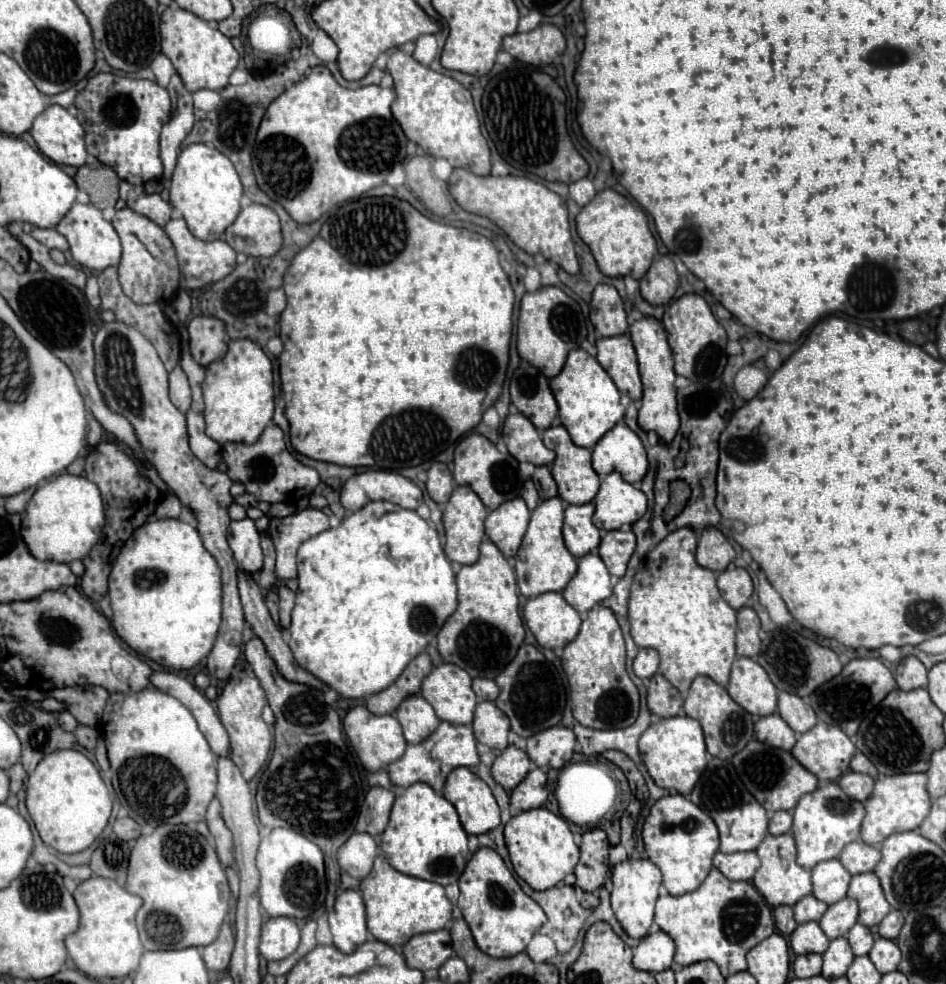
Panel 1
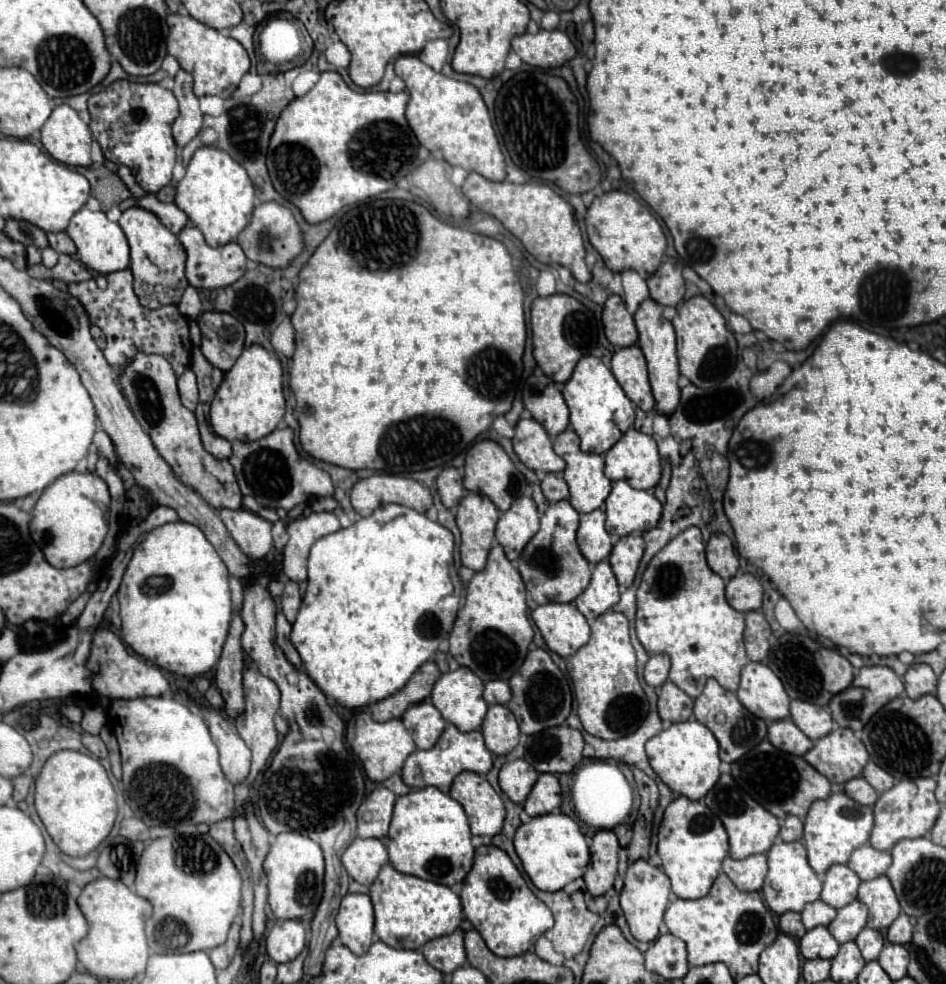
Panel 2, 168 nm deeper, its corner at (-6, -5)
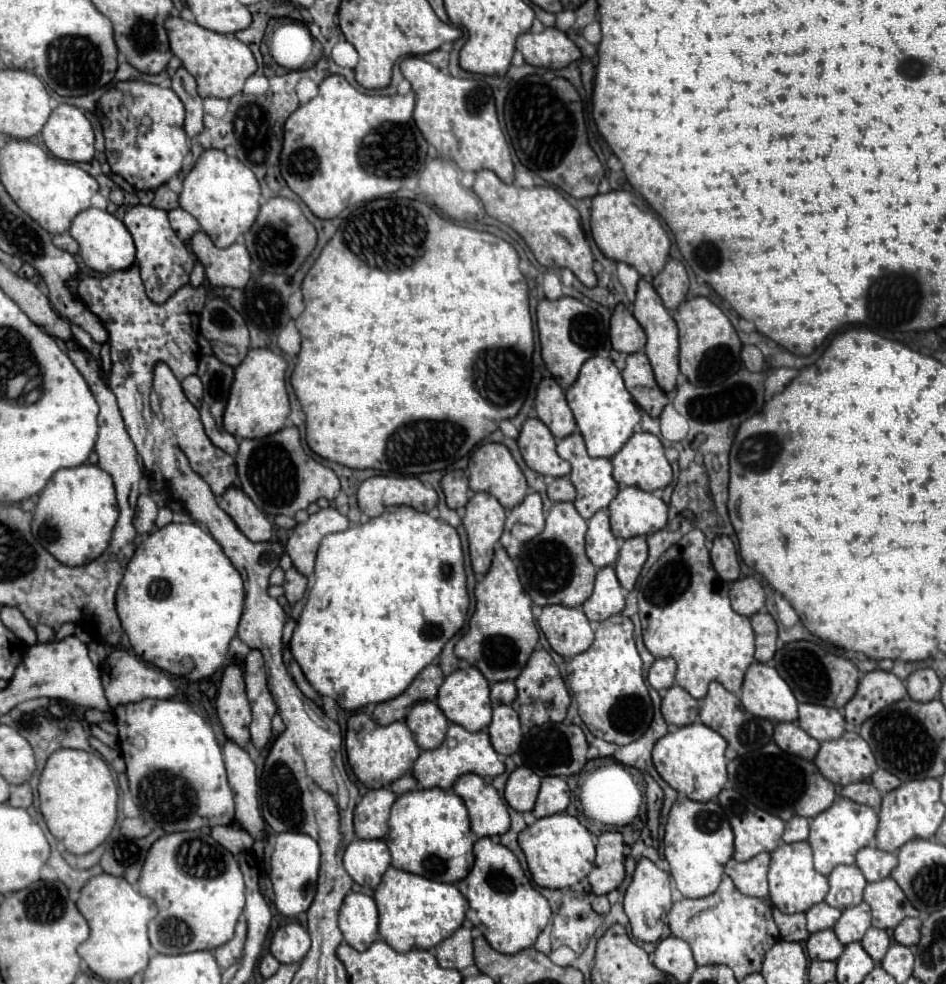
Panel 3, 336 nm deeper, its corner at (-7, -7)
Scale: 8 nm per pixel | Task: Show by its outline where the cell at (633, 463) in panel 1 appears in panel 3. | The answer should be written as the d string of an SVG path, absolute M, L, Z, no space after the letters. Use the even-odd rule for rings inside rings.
M645 431L633 433L631 439L611 457L611 463L613 463L613 479L623 487L631 485L631 487L639 487L651 493L651 491L667 487L673 479L671 465L665 459L665 449L653 433L645 433Z

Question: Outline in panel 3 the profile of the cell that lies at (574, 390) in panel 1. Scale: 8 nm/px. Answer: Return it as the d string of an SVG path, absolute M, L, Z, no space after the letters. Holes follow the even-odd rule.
M587 359L579 371L577 381L565 391L565 395L591 457L613 457L633 435L635 425L641 421L641 409L633 403L633 397L623 385L621 371L613 365L611 359Z

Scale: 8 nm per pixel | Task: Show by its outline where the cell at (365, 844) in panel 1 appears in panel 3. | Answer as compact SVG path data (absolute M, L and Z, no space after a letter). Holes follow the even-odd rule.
M355 839L345 851L345 871L361 887L375 889L391 865L391 853L385 841L381 839Z

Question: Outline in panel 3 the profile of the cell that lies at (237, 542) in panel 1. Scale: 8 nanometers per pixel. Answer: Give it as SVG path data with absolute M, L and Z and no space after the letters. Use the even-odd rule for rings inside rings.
M231 487L221 497L217 497L217 505L233 519L237 529L251 541L269 541L273 535L273 527L267 517L243 495L241 489Z

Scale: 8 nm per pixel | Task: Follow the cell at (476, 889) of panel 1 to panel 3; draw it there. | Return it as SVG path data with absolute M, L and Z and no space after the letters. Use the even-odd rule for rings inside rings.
M489 837L475 843L475 865L471 873L459 881L459 891L469 903L467 919L483 933L487 943L505 955L515 955L535 945L537 935L549 925L551 907L543 895L533 889L525 877L517 857L501 843L493 843Z

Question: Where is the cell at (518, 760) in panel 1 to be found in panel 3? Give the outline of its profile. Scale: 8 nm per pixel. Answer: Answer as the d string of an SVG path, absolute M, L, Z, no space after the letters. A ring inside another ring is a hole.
M525 765L517 767L505 783L505 799L515 811L531 811L539 793L541 779Z

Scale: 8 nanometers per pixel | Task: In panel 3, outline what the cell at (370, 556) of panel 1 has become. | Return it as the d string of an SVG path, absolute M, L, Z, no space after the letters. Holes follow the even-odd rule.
M407 505L387 507L387 511L383 511L383 515L373 517L363 525L349 527L347 531L331 533L319 545L315 573L313 573L313 587L309 591L309 599L303 607L303 613L297 621L297 629L293 631L291 653L293 653L295 661L301 665L307 681L315 687L317 693L335 699L339 703L339 707L343 707L347 711L357 711L369 703L383 703L383 701L389 701L389 699L401 695L409 687L409 683L417 677L417 673L423 667L431 665L439 657L443 645L463 627L467 609L469 609L469 597L467 597L467 587L465 587L463 553L461 553L461 543L459 543L457 531L449 523L431 519L427 513L415 511L413 507L407 507Z

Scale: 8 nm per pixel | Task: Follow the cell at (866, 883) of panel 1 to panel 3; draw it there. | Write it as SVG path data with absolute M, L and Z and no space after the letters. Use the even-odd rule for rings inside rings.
M891 877L867 883L863 899L871 907L873 927L879 929L893 929L905 917L919 917L919 911L911 907L901 887Z

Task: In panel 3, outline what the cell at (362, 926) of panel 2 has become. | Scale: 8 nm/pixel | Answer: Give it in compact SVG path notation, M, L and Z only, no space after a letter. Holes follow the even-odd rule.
M349 893L339 911L339 929L345 943L357 951L365 951L379 939L377 907L373 897L365 893Z

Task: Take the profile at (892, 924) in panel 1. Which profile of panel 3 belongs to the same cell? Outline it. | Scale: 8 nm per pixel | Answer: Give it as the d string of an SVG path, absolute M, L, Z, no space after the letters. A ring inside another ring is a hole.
M907 917L903 919L895 931L893 931L893 937L897 943L901 945L917 945L919 943L919 927L921 927L921 919L915 919L915 917Z

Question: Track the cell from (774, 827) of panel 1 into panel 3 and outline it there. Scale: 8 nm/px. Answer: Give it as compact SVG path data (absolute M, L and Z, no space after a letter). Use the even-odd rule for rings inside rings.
M795 815L791 821L785 823L785 835L783 841L785 843L797 843L797 841L807 841L809 835L809 821Z

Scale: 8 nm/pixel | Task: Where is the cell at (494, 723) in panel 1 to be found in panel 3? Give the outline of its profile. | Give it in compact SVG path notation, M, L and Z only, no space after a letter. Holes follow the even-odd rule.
M495 705L493 721L487 727L491 745L499 755L513 755L521 745L519 717L511 705Z

